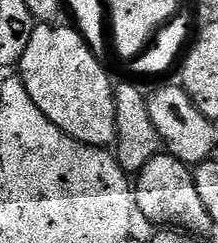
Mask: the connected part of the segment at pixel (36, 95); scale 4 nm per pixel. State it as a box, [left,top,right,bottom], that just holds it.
[19,23,117,147]

